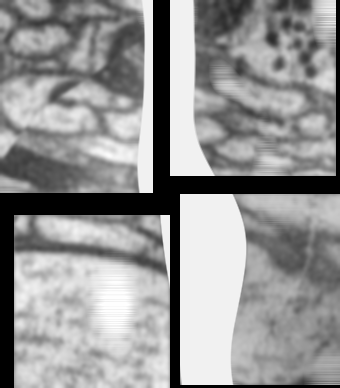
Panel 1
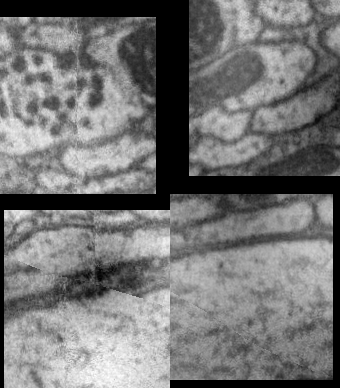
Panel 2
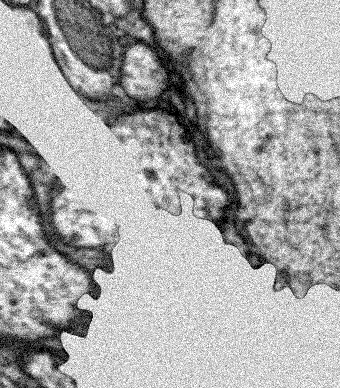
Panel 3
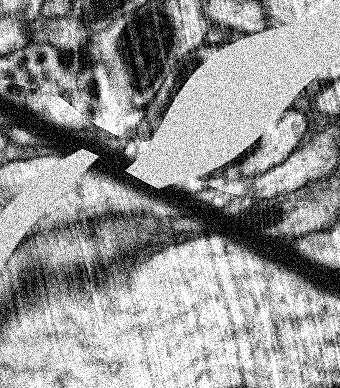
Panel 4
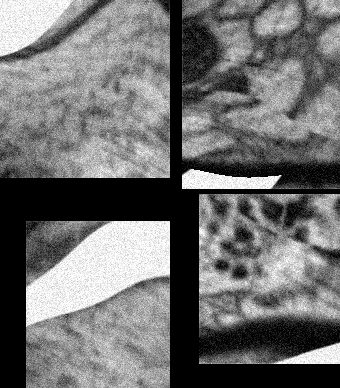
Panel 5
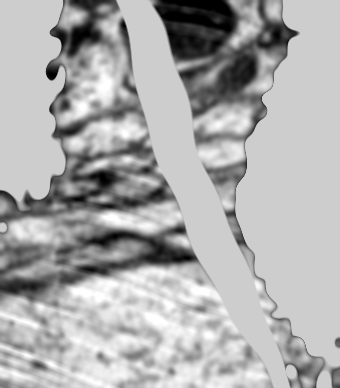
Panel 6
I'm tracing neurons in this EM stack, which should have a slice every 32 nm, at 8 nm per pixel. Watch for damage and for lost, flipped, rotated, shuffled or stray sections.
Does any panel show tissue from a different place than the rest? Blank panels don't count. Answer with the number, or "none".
3

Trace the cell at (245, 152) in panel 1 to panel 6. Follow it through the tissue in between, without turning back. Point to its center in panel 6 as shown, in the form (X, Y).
(136, 186)

